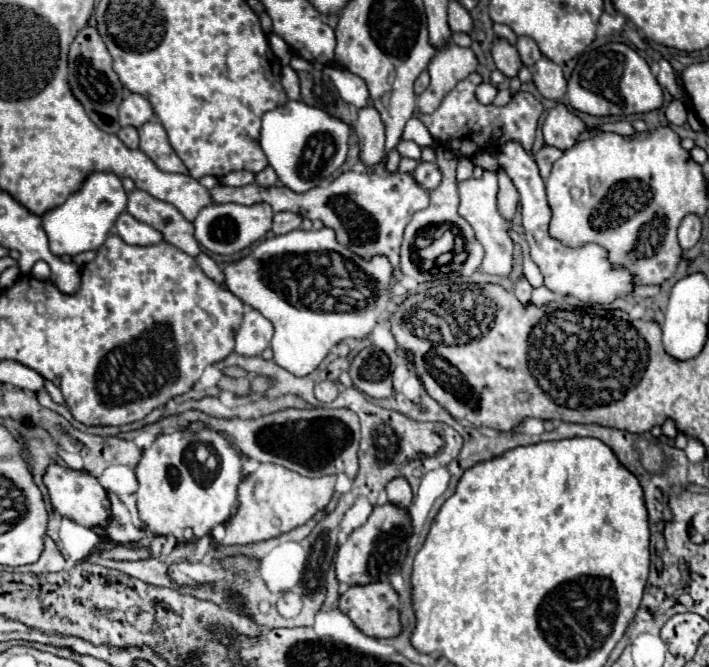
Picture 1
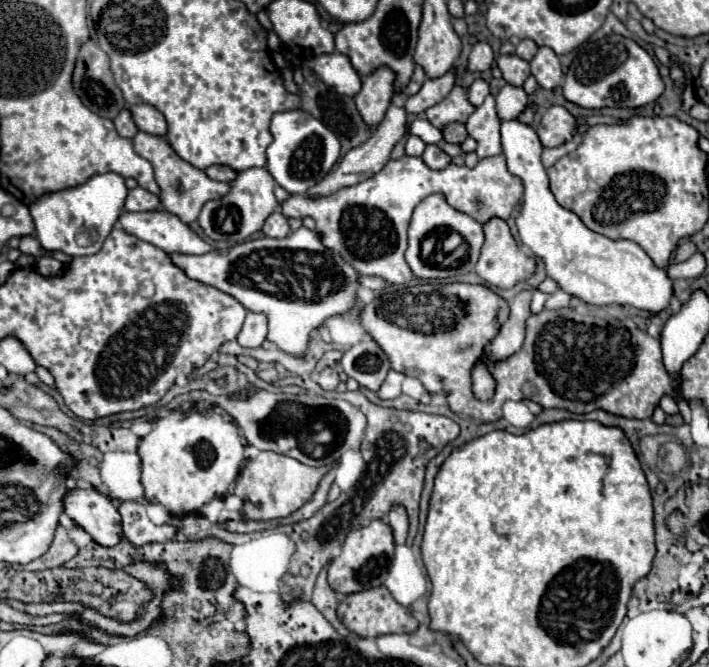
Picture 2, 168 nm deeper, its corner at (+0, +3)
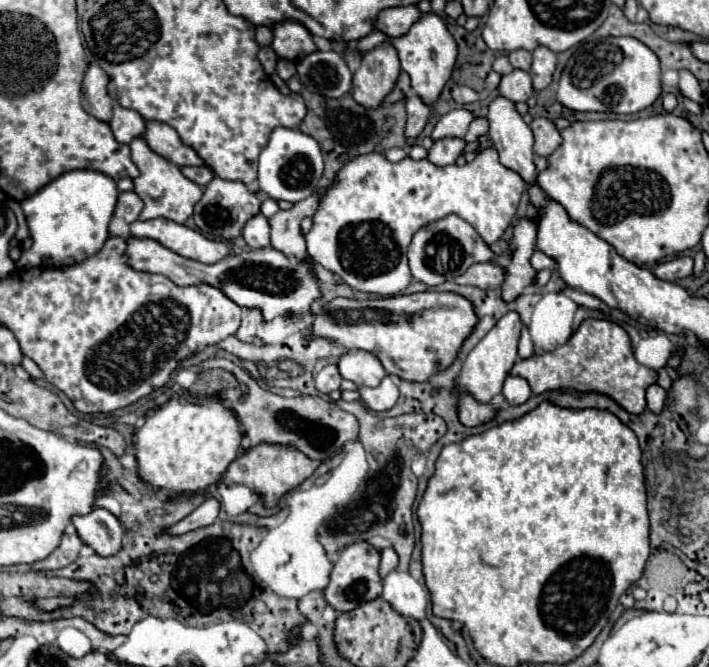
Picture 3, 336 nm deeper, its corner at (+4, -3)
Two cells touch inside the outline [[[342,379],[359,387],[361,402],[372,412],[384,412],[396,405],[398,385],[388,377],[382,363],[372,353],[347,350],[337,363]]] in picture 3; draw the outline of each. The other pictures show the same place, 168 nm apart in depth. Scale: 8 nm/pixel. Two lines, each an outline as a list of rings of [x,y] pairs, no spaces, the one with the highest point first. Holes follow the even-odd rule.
[[[360,349],[347,350],[347,353],[341,356],[341,360],[338,360],[337,366],[342,379],[352,381],[357,387],[376,387],[387,374],[378,358],[370,352]]]
[[[392,377],[382,379],[376,387],[359,387],[361,402],[370,408],[372,412],[384,412],[396,405],[398,398],[398,385],[392,381]]]

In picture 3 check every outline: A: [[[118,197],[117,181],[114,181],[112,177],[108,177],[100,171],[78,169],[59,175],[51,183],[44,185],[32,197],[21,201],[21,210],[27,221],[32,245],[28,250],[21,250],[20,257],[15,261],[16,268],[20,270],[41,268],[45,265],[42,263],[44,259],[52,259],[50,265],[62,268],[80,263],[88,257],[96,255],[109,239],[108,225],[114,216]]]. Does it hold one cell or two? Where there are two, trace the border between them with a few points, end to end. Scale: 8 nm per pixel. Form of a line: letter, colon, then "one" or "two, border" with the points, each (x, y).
A: one

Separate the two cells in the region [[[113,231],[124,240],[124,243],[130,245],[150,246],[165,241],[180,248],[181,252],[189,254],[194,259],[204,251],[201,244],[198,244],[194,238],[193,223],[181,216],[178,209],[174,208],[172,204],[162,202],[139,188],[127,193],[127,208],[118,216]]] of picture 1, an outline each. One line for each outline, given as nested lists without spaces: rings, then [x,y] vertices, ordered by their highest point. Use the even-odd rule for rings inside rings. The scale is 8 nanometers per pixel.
[[[135,188],[127,193],[125,211],[139,222],[158,230],[163,236],[163,241],[180,248],[181,252],[189,254],[194,259],[204,251],[194,238],[193,223],[181,216],[172,204],[162,202],[148,192]]]
[[[127,211],[120,213],[113,230],[124,243],[135,246],[150,246],[163,241],[163,236],[152,226],[139,222]]]

